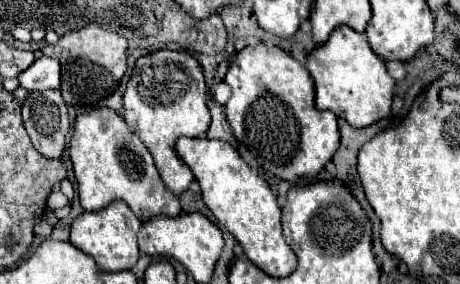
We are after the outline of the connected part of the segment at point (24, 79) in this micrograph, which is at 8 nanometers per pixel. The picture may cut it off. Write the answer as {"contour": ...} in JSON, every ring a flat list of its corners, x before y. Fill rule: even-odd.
{"contour":[[41,57,31,67,27,67,17,77,17,81,27,91,57,89,59,87,59,61,51,57]]}

